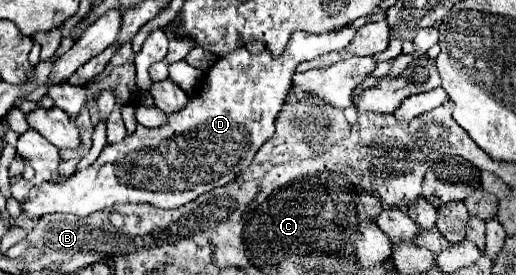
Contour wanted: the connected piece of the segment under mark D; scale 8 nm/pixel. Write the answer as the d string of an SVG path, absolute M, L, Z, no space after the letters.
M348 27L322 35L296 31L292 33L284 53L276 59L268 55L268 49L264 49L258 55L252 55L246 47L240 47L240 51L232 51L232 55L224 55L224 59L218 59L204 75L204 87L198 89L196 99L190 99L188 105L180 109L176 115L166 115L168 119L166 125L150 129L138 123L132 135L126 135L124 141L120 143L106 143L104 151L92 165L74 173L64 183L48 181L42 183L40 187L34 187L30 195L20 203L22 205L20 215L38 219L46 213L58 211L58 213L74 213L78 217L84 217L100 209L114 207L118 203L150 203L160 209L176 209L214 187L226 185L252 163L258 149L274 135L274 121L292 87L292 75L296 73L296 67L302 61L316 59L328 51L346 47L352 41L352 37L354 37L354 29Z

